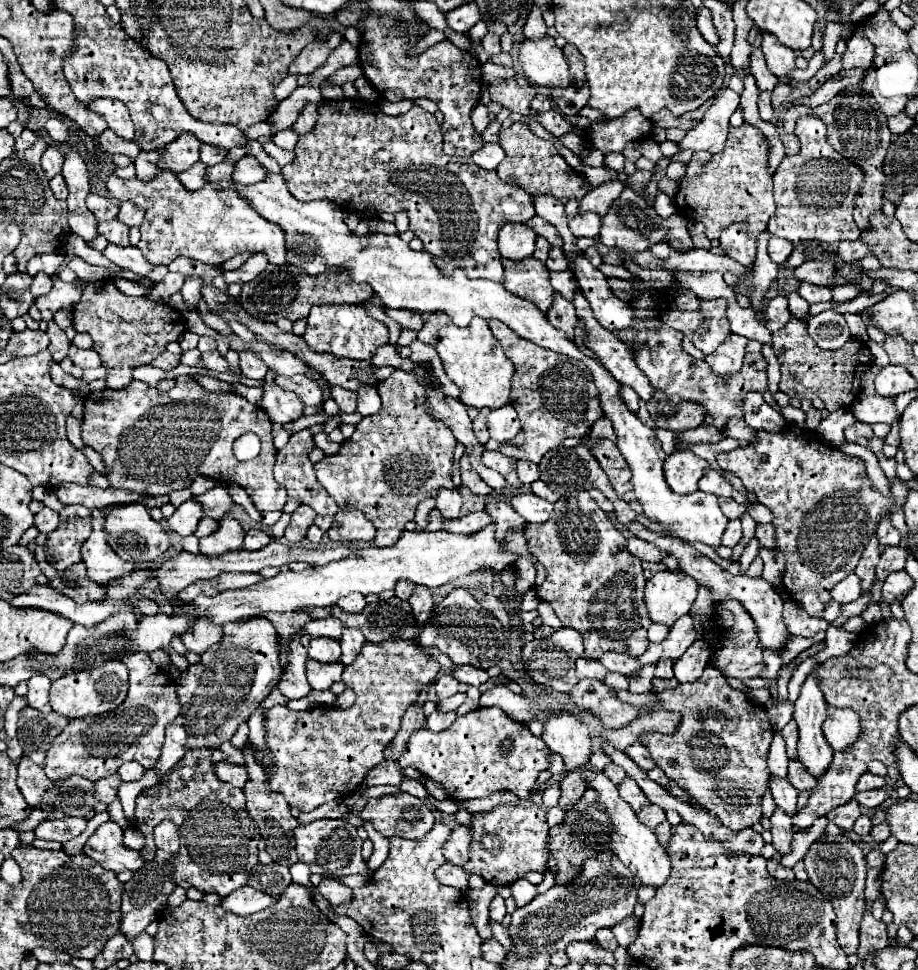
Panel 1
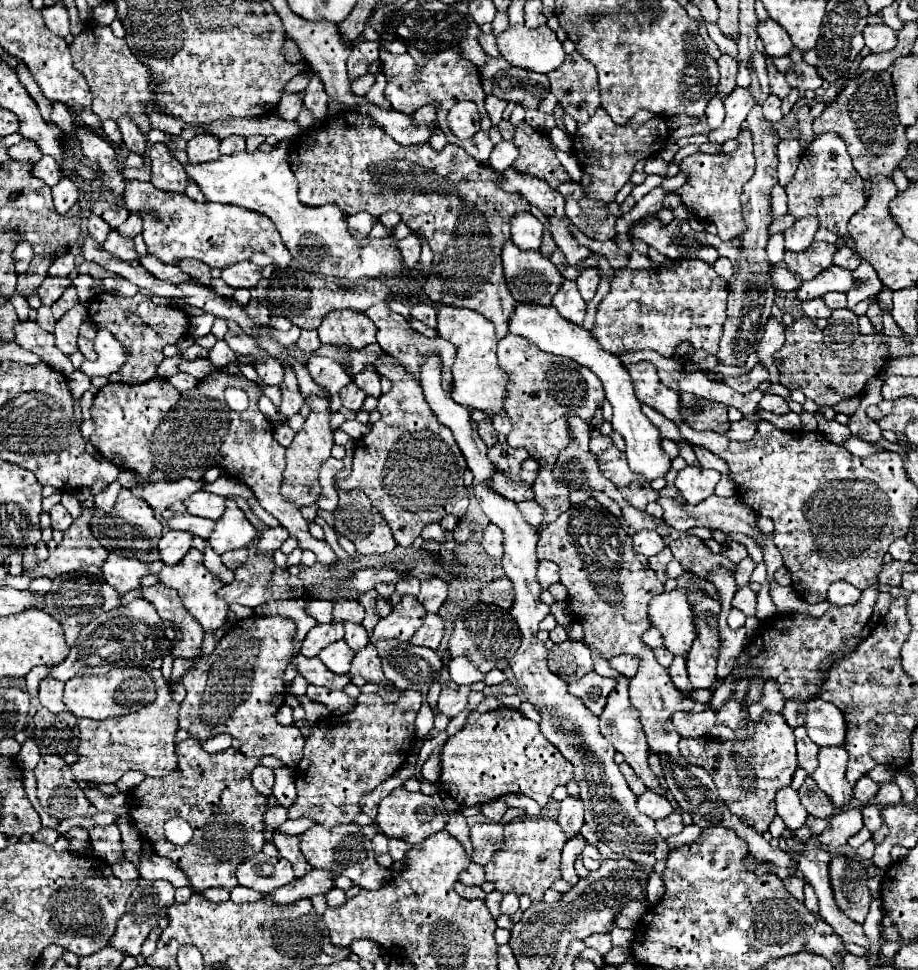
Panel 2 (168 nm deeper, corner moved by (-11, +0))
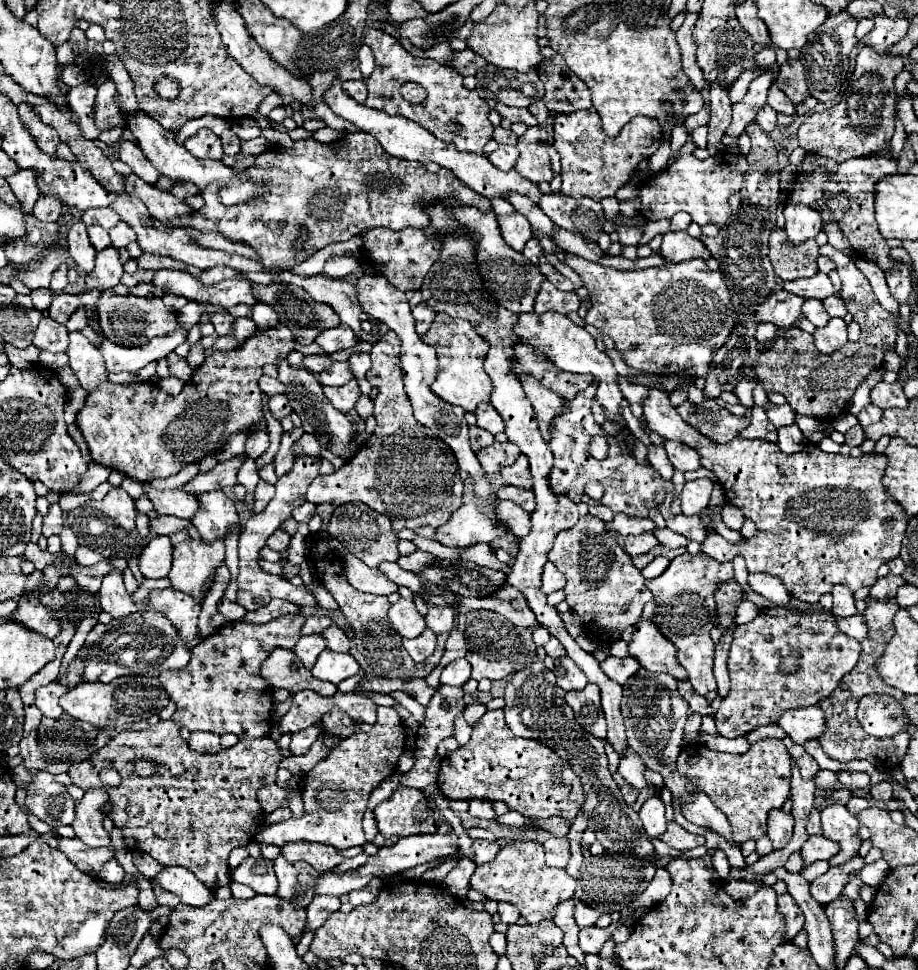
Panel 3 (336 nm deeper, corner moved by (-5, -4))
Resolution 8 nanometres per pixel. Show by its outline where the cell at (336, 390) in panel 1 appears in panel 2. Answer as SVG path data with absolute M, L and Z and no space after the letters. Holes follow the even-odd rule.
M351 382L345 388L341 388L341 400L347 410L357 412L361 408L361 404L365 402L365 392L361 392L361 388L357 388L355 382Z

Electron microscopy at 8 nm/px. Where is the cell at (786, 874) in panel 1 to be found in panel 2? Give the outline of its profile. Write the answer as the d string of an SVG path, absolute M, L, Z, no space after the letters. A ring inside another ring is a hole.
M787 876L787 878L783 880L783 884L785 884L785 888L787 888L797 900L803 900L803 886L805 886L803 878L799 878L799 876Z

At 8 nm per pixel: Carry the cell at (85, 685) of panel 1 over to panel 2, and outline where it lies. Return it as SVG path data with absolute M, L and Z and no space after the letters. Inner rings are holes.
M113 668L101 676L77 676L65 682L63 702L71 714L77 718L105 720L109 716L125 716L135 712L141 704L153 700L155 688L151 676L143 668Z

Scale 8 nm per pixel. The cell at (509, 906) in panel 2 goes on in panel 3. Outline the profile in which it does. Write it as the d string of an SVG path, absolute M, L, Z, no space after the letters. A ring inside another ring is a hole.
M499 902L499 916L501 916L501 922L515 924L519 918L519 910L509 902Z

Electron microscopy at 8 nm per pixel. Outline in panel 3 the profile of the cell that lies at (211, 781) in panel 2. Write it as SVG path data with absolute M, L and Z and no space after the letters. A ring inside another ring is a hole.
M167 720L141 732L119 732L117 736L111 738L109 744L97 750L91 756L91 760L85 760L83 764L71 764L67 774L71 778L71 784L79 786L81 790L101 788L109 794L109 804L113 808L107 816L121 830L127 850L147 852L163 866L183 866L189 872L193 872L203 884L207 884L209 888L215 888L217 884L225 886L231 882L229 866L227 866L229 852L237 846L247 846L255 838L259 826L263 826L265 814L259 808L257 790L277 780L277 770L281 760L283 760L283 752L273 738L239 740L235 746L221 750L217 754L193 752L187 746L187 742L181 740L177 732L177 724L173 720ZM135 760L153 760L153 764L159 764L159 768L153 776L141 778L139 774L135 774L131 766ZM103 768L115 768L121 774L119 788L109 788L99 780L99 770ZM129 802L139 802L139 806L143 808L143 816L137 816L137 818L129 816L125 812L125 804Z

